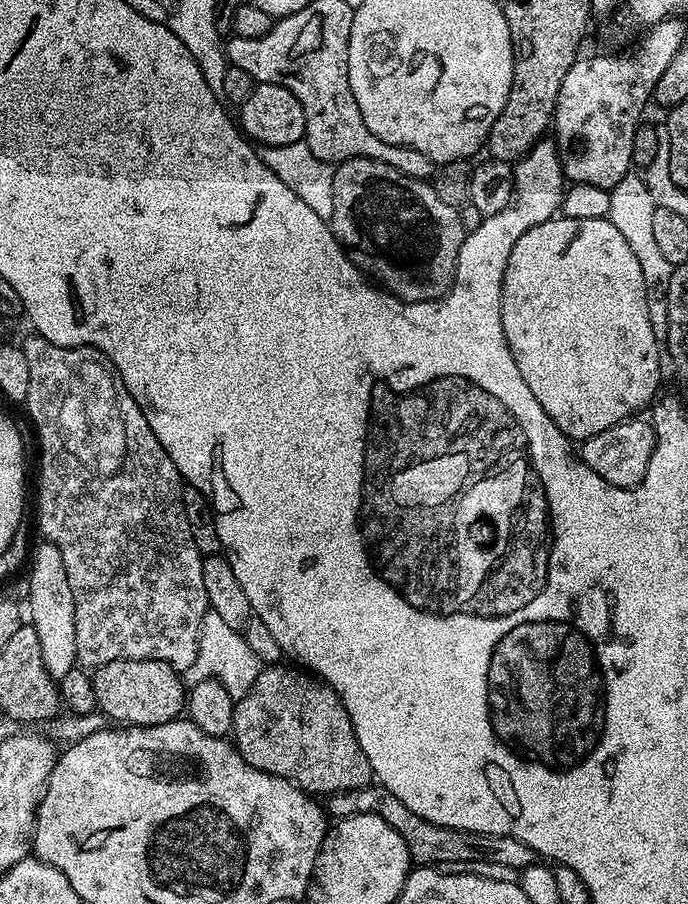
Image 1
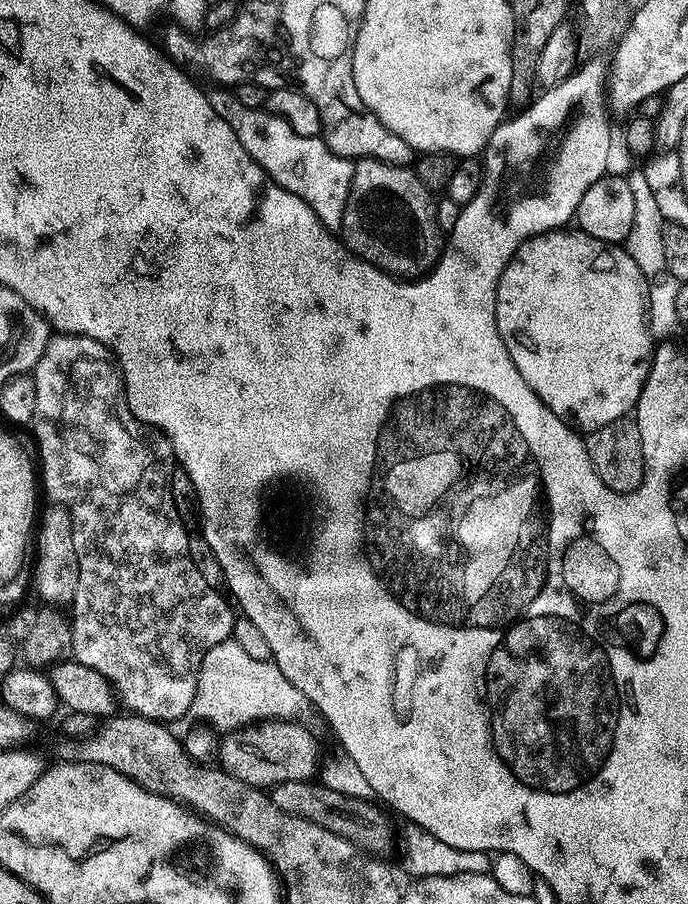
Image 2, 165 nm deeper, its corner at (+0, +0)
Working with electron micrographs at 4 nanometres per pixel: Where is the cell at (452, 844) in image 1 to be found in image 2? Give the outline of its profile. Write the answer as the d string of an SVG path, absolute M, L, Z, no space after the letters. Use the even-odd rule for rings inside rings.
M312 780L282 782L271 789L270 795L272 804L278 806L278 810L294 818L306 818L306 822L314 822L314 826L322 826L322 830L330 830L330 834L338 834L338 838L346 838L346 842L356 845L357 849L365 853L384 854L380 852L388 852L396 844L393 817L375 799L363 800L338 794L338 790L330 790L322 782Z

